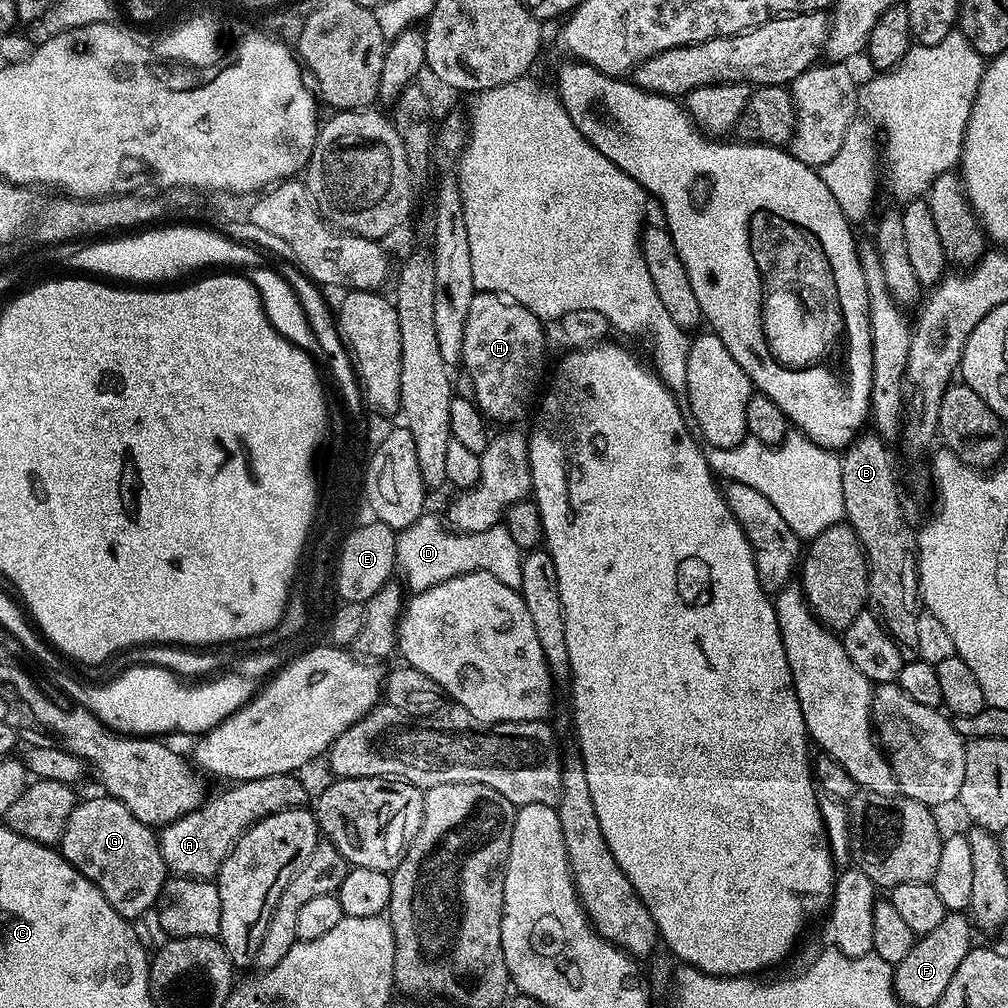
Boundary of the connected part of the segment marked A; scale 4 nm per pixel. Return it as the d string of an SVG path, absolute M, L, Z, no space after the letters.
M274 774L257 780L241 780L225 787L228 789L218 793L213 800L212 797L205 799L200 807L172 824L163 825L158 839L165 868L176 876L190 876L194 880L215 877L224 859L240 841L241 834L253 824L275 812L302 808L309 803L308 792L300 778L296 774Z

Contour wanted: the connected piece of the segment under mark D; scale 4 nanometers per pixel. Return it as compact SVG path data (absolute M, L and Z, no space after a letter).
M425 514L396 537L396 567L399 575L404 575L403 583L409 593L430 590L430 586L438 586L438 582L446 582L464 572L489 572L498 582L520 589L522 550L514 538L510 538L507 528L497 526L481 532L458 532L449 530L441 517L440 520Z

